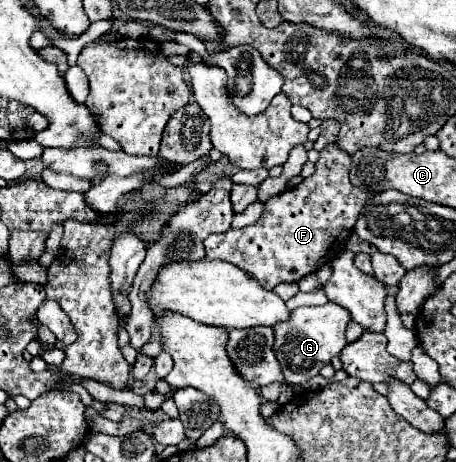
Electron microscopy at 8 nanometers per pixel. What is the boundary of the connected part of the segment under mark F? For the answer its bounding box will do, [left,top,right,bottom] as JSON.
[205,144,375,290]

